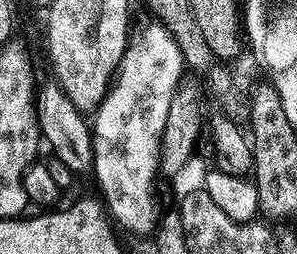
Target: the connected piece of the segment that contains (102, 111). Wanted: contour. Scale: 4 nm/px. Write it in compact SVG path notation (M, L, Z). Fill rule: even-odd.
M154 28L145 30L136 41L134 38L128 44L113 86L93 115L93 174L103 192L102 204L120 230L123 228L127 233L149 238L161 222L159 201L155 198L155 177L160 176L162 132L165 131L169 103L185 76L183 56L170 31Z

